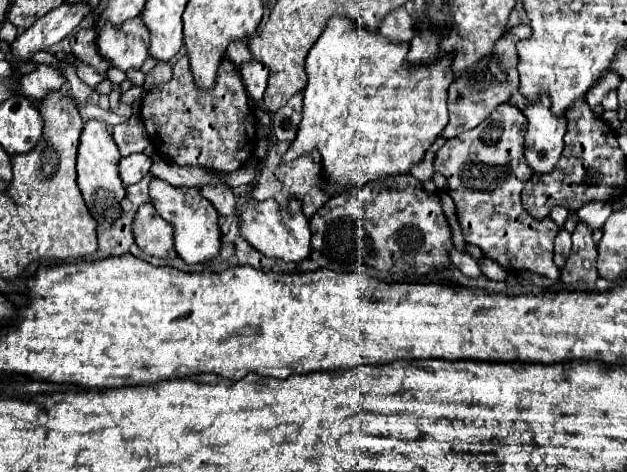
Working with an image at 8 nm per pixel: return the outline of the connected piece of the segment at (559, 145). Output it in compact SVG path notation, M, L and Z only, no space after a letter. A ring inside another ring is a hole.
M548 97L538 103L526 103L524 115L528 117L528 131L524 143L524 157L534 175L550 173L564 149L566 119L552 117Z

